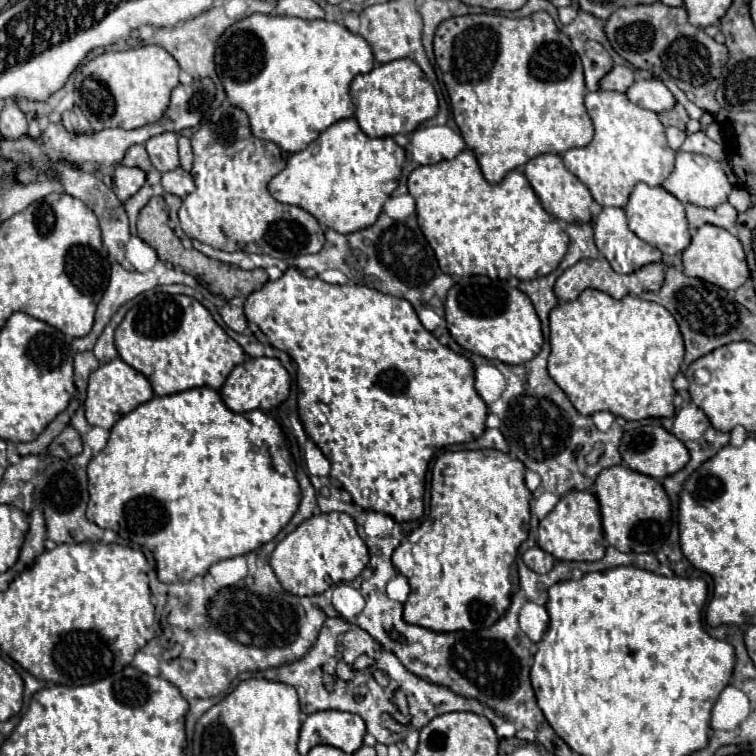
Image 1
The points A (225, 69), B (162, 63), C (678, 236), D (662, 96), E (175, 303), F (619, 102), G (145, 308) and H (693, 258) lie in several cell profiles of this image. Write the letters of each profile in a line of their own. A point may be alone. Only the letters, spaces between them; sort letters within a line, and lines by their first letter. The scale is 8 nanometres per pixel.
A
B
C
D
E G
F
H

